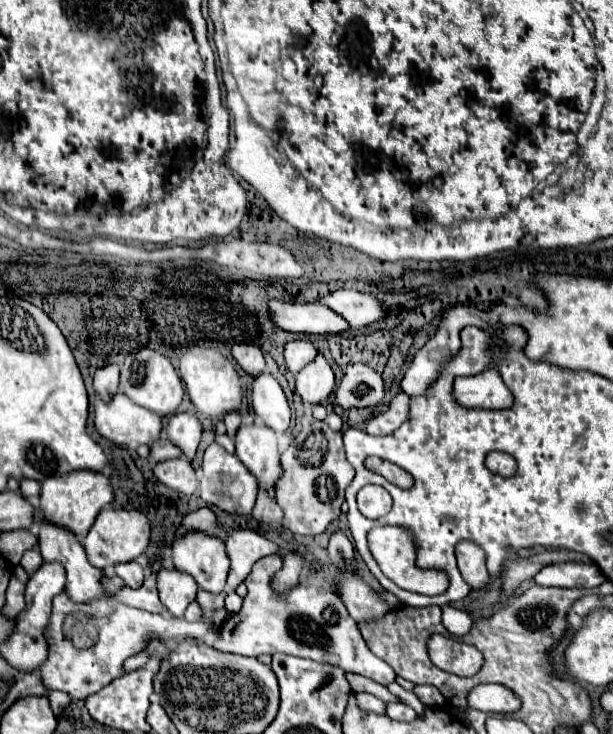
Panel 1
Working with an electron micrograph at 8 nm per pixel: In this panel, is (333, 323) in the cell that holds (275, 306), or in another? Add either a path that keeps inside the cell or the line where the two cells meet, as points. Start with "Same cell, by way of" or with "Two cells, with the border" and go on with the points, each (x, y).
Same cell, by way of (304, 317)

